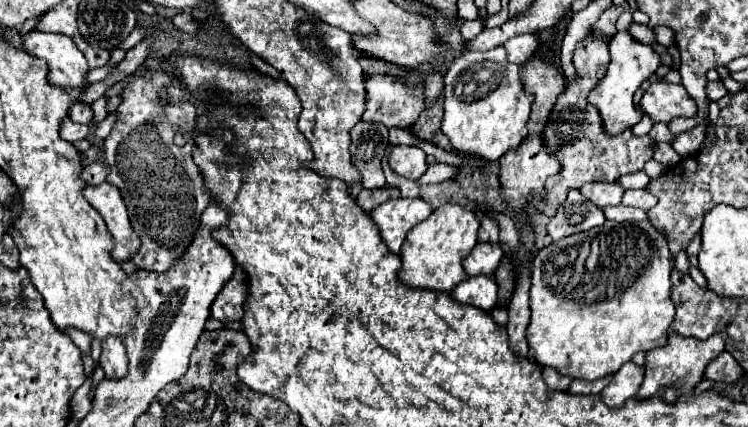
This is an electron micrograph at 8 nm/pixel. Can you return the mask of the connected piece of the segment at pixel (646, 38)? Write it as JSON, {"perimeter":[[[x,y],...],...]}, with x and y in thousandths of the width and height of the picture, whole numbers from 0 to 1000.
{"perimeter":[[[845,52],[845,61],[840,66],[840,75],[856,94],[858,103],[866,103],[866,108],[874,108],[877,103],[877,84],[874,84],[874,70],[869,61],[858,61],[858,56],[850,56]]]}

